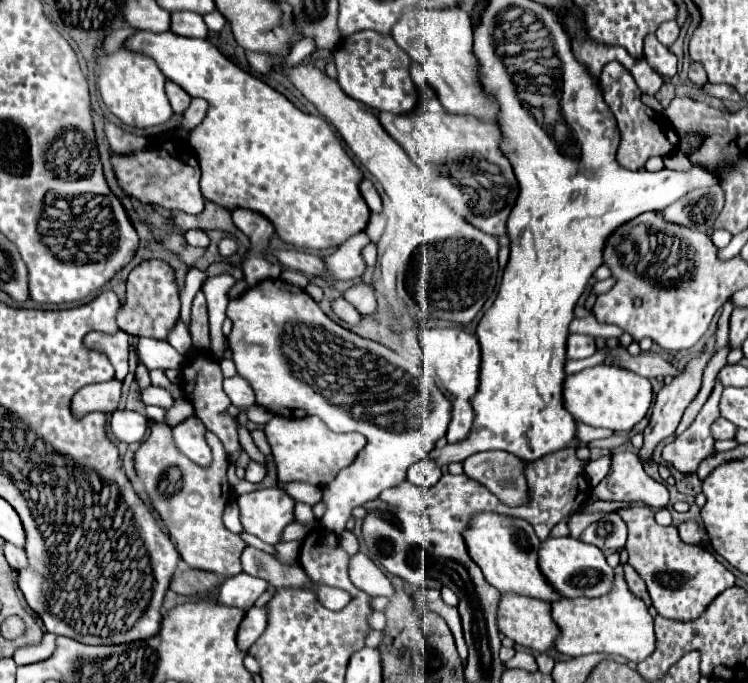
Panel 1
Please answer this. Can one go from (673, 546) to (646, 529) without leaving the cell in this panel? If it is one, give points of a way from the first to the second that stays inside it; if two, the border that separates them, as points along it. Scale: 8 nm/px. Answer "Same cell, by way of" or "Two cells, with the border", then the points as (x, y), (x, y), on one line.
Same cell, by way of (652, 546)

